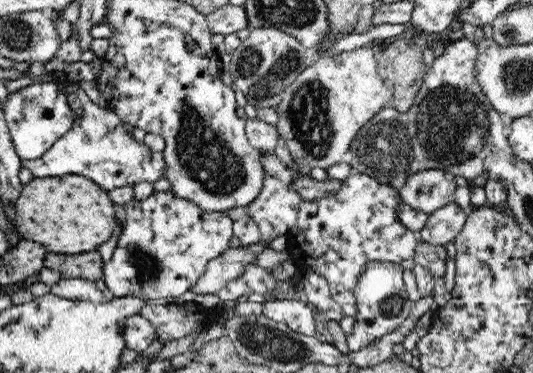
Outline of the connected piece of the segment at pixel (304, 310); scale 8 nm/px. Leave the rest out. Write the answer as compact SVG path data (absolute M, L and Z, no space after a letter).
M288 299L264 301L263 314L271 320L286 324L296 333L315 335L314 311L309 304Z

